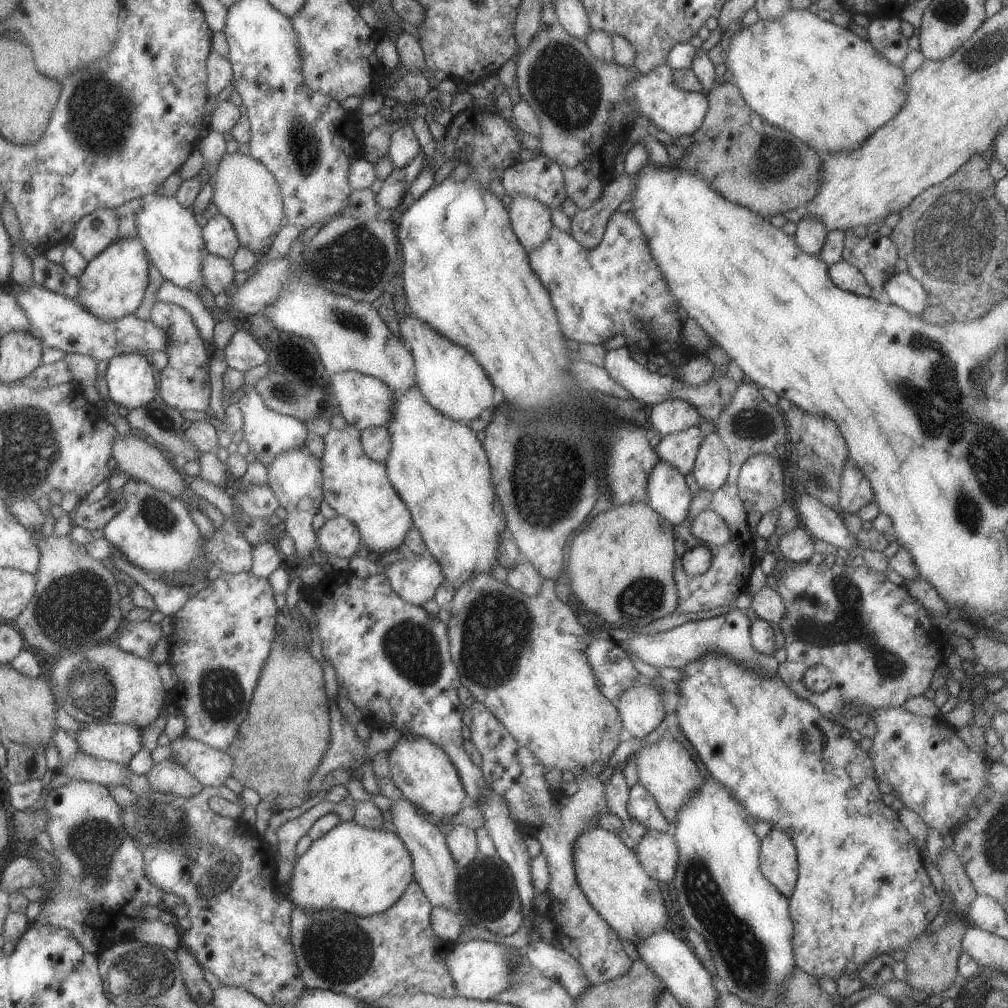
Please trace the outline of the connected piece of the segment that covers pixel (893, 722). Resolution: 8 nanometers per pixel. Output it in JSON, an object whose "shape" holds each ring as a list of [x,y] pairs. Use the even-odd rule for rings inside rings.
{"shape":[[[903,706],[872,712],[876,733],[867,751],[877,781],[884,780],[899,794],[902,806],[912,810],[940,835],[955,836],[969,820],[967,809],[973,798],[987,787],[985,770],[989,760],[984,752],[967,748],[953,727],[940,716],[926,717],[907,712]]]}

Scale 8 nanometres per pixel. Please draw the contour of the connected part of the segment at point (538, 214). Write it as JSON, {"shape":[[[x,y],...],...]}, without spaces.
{"shape":[[[515,196],[506,209],[513,234],[525,252],[543,244],[543,241],[549,236],[549,230],[553,228],[548,208],[545,208],[535,198]]]}

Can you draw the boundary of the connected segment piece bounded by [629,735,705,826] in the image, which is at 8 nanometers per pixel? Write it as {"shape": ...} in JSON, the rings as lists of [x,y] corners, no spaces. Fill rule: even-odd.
{"shape":[[[664,735],[654,746],[641,746],[637,752],[629,756],[637,768],[637,783],[643,784],[647,792],[658,802],[663,818],[673,826],[675,814],[683,804],[687,804],[689,796],[705,782],[699,774],[697,765],[675,738]]]}

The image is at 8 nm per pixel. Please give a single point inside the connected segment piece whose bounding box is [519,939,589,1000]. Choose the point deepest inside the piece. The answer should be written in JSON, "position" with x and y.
{"position":[554,963]}

